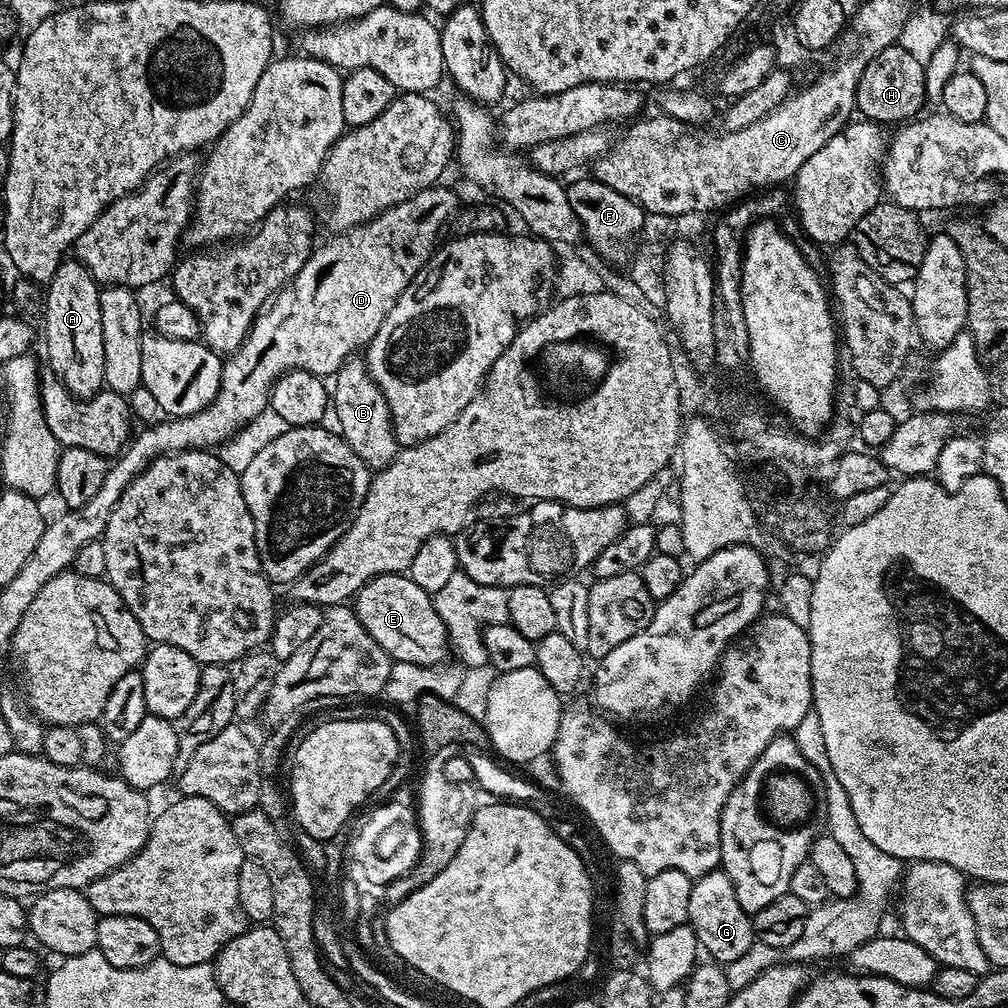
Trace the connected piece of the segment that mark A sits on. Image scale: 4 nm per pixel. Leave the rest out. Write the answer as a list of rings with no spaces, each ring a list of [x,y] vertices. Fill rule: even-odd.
[[[75,258],[61,259],[54,278],[46,286],[48,297],[44,300],[44,348],[48,351],[50,371],[61,380],[80,400],[97,396],[104,388],[104,367],[102,366],[102,306],[100,305],[101,285]]]

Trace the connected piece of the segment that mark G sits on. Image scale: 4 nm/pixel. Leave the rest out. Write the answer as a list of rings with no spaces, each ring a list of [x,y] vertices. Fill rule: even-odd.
[[[723,870],[695,877],[690,890],[688,923],[692,925],[701,949],[709,952],[712,955],[709,957],[721,966],[734,962],[734,958],[742,958],[754,942],[752,916],[738,906],[738,894],[734,894],[734,886]]]

